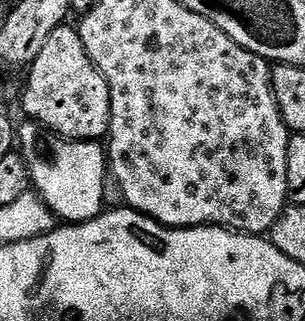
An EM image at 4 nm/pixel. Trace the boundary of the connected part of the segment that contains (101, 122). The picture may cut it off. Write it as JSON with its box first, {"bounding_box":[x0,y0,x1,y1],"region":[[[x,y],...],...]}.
{"bounding_box":[24,26,112,141],"region":[[[62,26],[50,34],[46,47],[34,58],[31,68],[27,69],[28,81],[24,84],[24,112],[29,121],[35,122],[41,128],[47,128],[58,136],[68,140],[103,141],[110,130],[112,107],[110,106],[110,86],[106,78],[94,66],[90,54],[86,54],[86,46],[82,46],[82,38],[75,27]]]}

